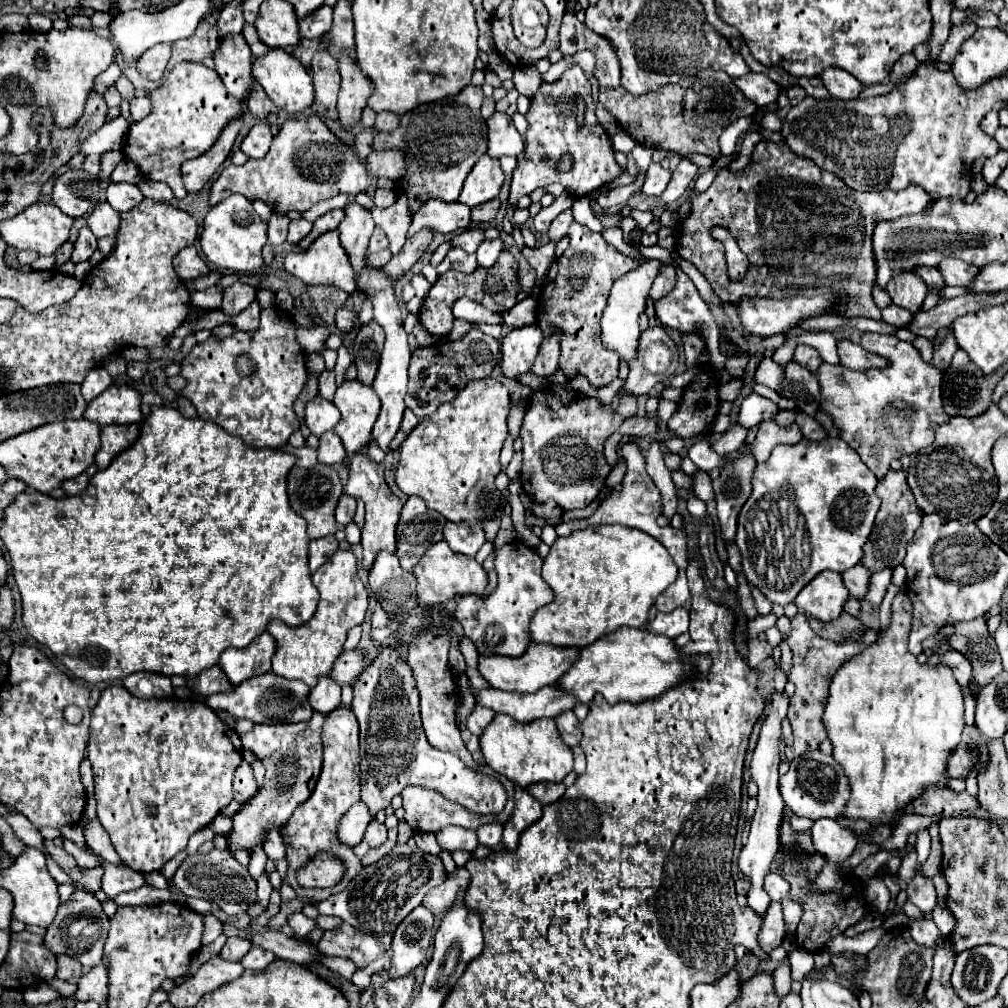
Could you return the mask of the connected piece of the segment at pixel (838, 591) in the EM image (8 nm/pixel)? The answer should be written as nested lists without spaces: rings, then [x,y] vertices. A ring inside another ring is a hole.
[[[821,572],[813,578],[813,582],[809,582],[809,586],[805,586],[805,590],[801,590],[795,606],[807,616],[815,616],[821,622],[831,622],[839,618],[847,596],[849,592],[843,586],[841,574]]]

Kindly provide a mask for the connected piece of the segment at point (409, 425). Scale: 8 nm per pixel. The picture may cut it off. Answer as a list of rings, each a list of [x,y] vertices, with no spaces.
[[[407,408],[407,410],[405,410],[405,416],[403,416],[403,422],[401,422],[401,428],[399,428],[397,436],[393,438],[393,448],[395,448],[395,450],[397,450],[397,448],[401,446],[401,442],[409,436],[409,432],[417,426],[417,422],[419,422],[419,418]]]

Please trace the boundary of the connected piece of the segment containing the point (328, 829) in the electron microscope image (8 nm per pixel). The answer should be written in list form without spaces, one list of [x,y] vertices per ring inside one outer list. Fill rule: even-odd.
[[[337,708],[333,714],[325,718],[323,724],[323,770],[317,780],[317,786],[309,800],[305,800],[289,818],[289,822],[283,826],[283,840],[287,842],[287,860],[289,860],[289,874],[287,880],[291,888],[297,892],[299,900],[305,902],[321,902],[329,898],[331,894],[341,892],[361,870],[359,858],[349,850],[347,846],[341,846],[337,842],[337,822],[341,820],[341,814],[349,810],[355,802],[359,802],[359,726],[353,710],[349,708]],[[317,854],[331,854],[345,866],[343,880],[331,888],[305,888],[297,882],[297,872],[307,862],[311,862]]]

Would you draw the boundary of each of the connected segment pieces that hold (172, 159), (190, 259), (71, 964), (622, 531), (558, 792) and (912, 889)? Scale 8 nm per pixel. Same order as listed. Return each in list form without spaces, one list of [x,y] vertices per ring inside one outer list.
[[[195,62],[177,64],[163,84],[147,96],[151,100],[151,112],[129,126],[123,154],[145,178],[165,182],[173,190],[175,198],[181,200],[187,196],[187,190],[181,184],[181,164],[201,156],[213,146],[225,124],[231,118],[241,116],[241,102],[225,90],[215,70]]]
[[[193,246],[181,250],[177,254],[177,258],[173,260],[173,266],[181,280],[195,280],[199,276],[209,274],[209,266],[205,264],[205,260],[197,254],[197,250]]]
[[[65,954],[57,956],[57,978],[65,980],[65,982],[77,982],[79,976],[81,976],[81,962],[77,962],[75,958],[69,958]]]
[[[593,526],[585,530],[575,530],[565,538],[557,538],[543,562],[543,580],[553,588],[555,598],[551,604],[543,606],[531,620],[531,640],[547,642],[553,646],[589,646],[607,632],[619,626],[643,628],[647,622],[647,612],[659,592],[671,586],[677,578],[677,566],[665,546],[653,536],[627,528],[627,526]]]
[[[535,782],[527,790],[529,794],[533,794],[533,798],[537,798],[545,806],[559,800],[565,794],[565,784],[563,782]]]
[[[921,870],[915,872],[911,882],[907,884],[907,898],[913,902],[921,912],[931,912],[937,904],[935,898],[935,886],[929,876],[925,876]]]

